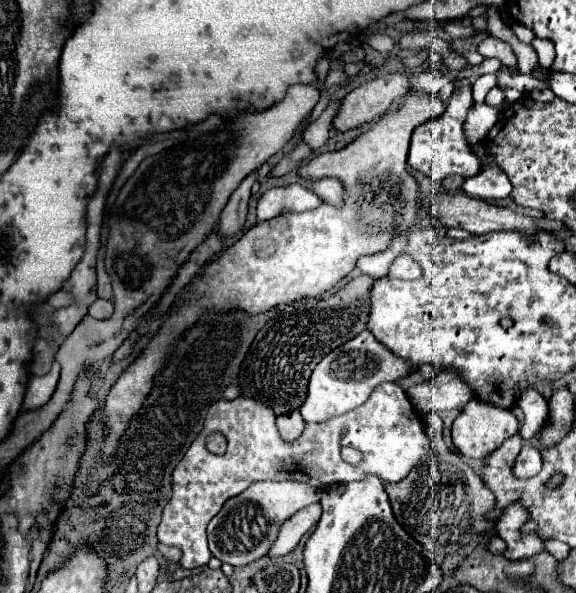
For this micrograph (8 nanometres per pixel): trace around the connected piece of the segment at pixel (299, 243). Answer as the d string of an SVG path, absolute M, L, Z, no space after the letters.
M411 91L405 103L397 109L397 113L383 115L369 131L357 137L351 145L341 151L323 153L311 159L305 167L299 169L303 177L309 181L321 177L337 177L345 185L345 205L341 209L333 209L323 203L321 207L307 213L285 213L269 221L257 223L249 229L233 247L229 247L217 261L213 261L203 277L195 283L195 297L189 297L183 309L171 317L157 337L151 341L151 347L141 355L111 387L105 401L105 425L109 427L109 435L105 439L103 457L113 455L113 445L117 437L125 431L125 425L141 407L141 401L151 391L151 377L163 367L163 357L169 343L189 325L195 323L195 315L203 311L203 307L221 307L223 309L245 309L247 313L263 313L279 303L317 297L337 285L351 269L361 255L379 253L389 245L389 239L397 229L407 229L409 221L405 215L397 215L395 211L383 211L383 203L387 201L411 201L409 195L397 191L417 191L415 179L407 173L405 177L405 159L411 143L413 129L433 117L443 113L445 105L435 95Z

